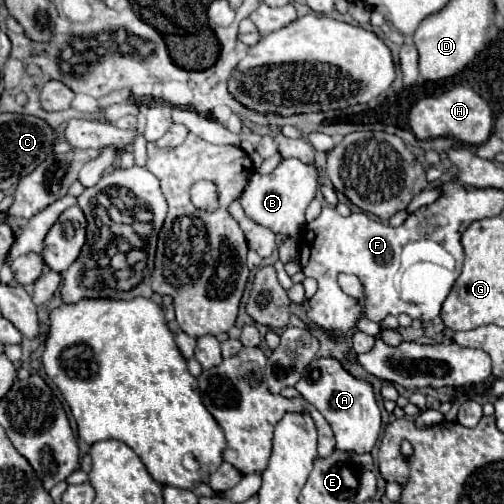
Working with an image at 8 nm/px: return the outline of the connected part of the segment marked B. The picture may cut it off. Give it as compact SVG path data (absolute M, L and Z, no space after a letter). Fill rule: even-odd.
M283 159L277 169L269 175L253 173L247 189L239 197L249 219L273 229L275 233L299 237L305 225L305 209L319 189L319 173L315 165L303 163L301 159Z

